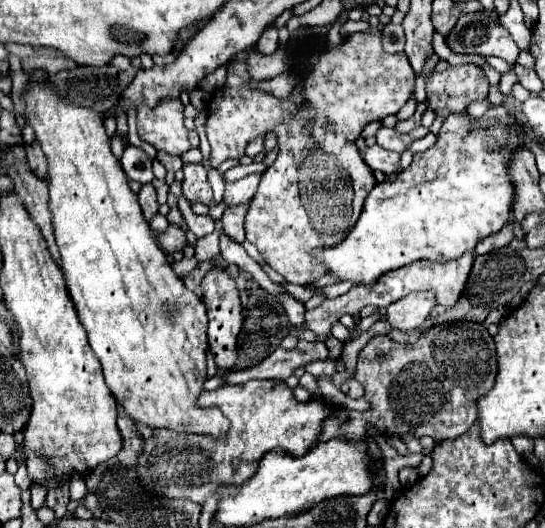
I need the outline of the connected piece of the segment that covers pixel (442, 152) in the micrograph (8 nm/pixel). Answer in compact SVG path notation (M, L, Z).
M450 115L450 117L446 117L446 119L444 119L444 125L442 125L442 129L440 129L440 133L438 133L436 145L430 147L430 149L424 151L424 153L416 153L414 159L412 159L412 163L410 163L410 167L404 169L404 171L400 171L394 179L388 179L388 181L378 183L378 185L370 191L370 195L366 197L364 207L362 207L362 213L360 213L356 225L354 225L354 227L350 229L350 233L344 237L344 241L338 243L338 245L334 245L334 247L328 247L328 249L314 249L314 251L312 251L314 261L320 263L320 265L324 265L324 267L326 267L326 273L328 273L328 275L334 275L338 281L350 281L350 283L354 283L354 285L372 285L380 275L384 275L384 273L388 273L388 271L392 271L392 269L404 267L404 265L408 265L408 263L412 263L412 261L430 259L430 261L444 263L444 261L458 259L458 257L462 257L462 255L468 253L468 251L474 251L474 247L476 247L476 243L478 243L480 239L484 239L484 237L488 237L488 235L500 231L500 229L510 221L512 189L510 189L510 177L508 177L508 173L506 173L506 157L510 157L512 145L522 145L522 139L520 139L516 133L512 135L512 131L514 131L514 129L506 129L506 127L502 127L502 125L492 125L492 127L488 127L486 131L482 131L482 129L472 127L472 125L466 121L464 115Z

